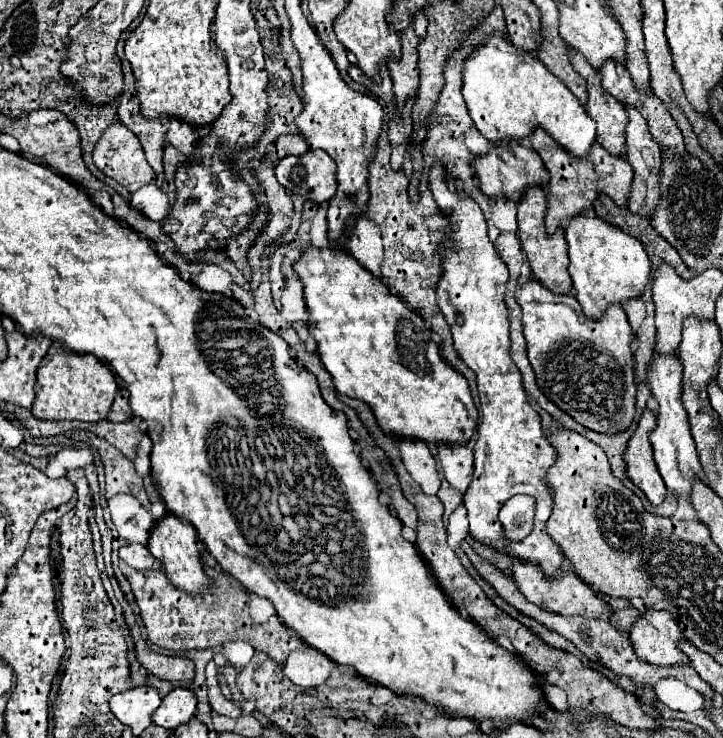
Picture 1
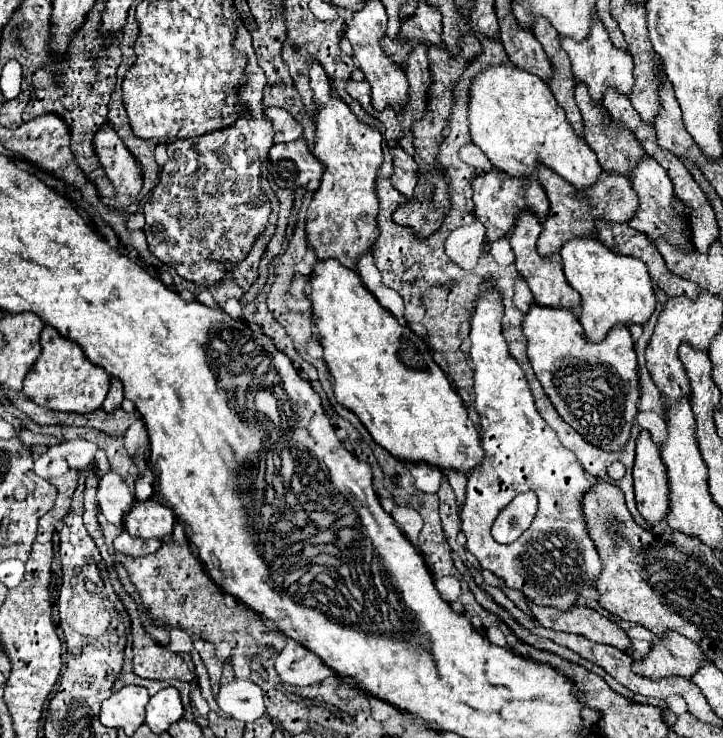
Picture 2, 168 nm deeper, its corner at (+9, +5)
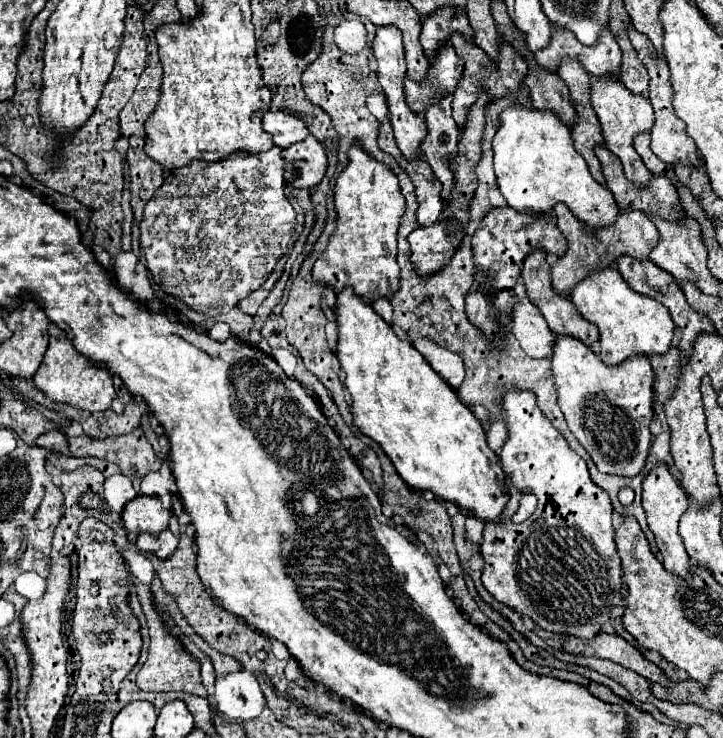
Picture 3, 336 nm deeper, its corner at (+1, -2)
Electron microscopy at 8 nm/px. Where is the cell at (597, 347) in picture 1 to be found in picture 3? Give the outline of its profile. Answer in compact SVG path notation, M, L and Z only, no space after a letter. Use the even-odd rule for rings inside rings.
M554 334L554 348L552 348L552 376L558 392L558 404L564 412L568 428L578 438L578 442L586 448L592 456L594 464L600 472L618 474L618 476L636 476L644 468L644 460L650 448L650 420L652 420L652 382L654 370L646 356L634 354L628 356L622 364L608 366L604 364L598 354L594 354L584 342L574 336Z

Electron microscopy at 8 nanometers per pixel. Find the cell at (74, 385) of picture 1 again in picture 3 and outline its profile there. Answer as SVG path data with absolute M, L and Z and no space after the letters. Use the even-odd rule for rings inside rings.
M50 324L48 334L50 334L50 344L48 344L48 350L44 354L44 360L38 368L38 372L32 378L34 386L42 394L52 398L54 402L70 404L70 406L74 406L78 410L84 410L84 412L108 410L114 396L116 396L116 390L112 386L112 374L106 372L104 368L94 366L80 352L72 350L70 340L66 338L66 334L56 324Z

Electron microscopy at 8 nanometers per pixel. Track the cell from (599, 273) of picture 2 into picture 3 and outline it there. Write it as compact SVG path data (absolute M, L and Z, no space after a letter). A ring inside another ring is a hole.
M608 266L602 270L592 270L572 288L570 298L582 316L598 326L600 358L606 364L620 364L632 354L664 354L670 348L674 322L668 308L662 306L662 302L632 290L616 268Z

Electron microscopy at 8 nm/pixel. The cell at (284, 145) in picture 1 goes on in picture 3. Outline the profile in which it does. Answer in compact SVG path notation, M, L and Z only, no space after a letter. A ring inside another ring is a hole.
M268 112L262 118L262 124L264 130L272 136L274 144L280 148L288 148L290 144L300 142L310 134L300 118L286 112Z

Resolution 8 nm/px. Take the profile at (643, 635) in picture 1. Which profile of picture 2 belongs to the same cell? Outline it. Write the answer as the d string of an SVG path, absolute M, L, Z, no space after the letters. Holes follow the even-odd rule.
M672 631L672 633L666 633L666 637L660 639L658 643L654 643L648 657L634 663L632 671L646 679L664 679L664 677L674 677L674 675L692 679L692 675L702 667L702 661L706 661L706 655L702 653L702 649L698 645L694 645L694 641Z

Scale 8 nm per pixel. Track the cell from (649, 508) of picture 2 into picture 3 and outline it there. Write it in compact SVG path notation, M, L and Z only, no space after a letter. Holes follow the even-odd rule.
M658 462L656 468L652 468L650 474L642 482L642 508L646 512L648 526L656 536L658 550L662 552L664 568L684 578L688 574L688 568L690 568L690 556L686 554L686 548L684 548L682 538L678 534L678 520L680 520L682 512L688 508L688 494L674 480L674 476L668 472L668 466L664 462Z

